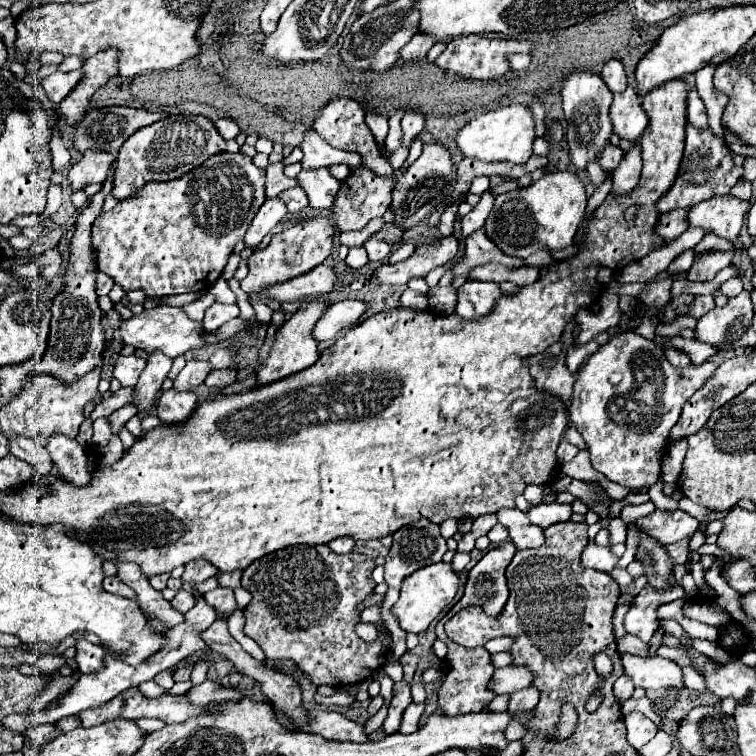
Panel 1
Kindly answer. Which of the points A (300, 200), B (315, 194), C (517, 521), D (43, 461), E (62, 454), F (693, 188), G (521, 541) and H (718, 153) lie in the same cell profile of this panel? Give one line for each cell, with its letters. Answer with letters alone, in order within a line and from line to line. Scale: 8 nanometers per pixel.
A
B
C G
D
E
F H

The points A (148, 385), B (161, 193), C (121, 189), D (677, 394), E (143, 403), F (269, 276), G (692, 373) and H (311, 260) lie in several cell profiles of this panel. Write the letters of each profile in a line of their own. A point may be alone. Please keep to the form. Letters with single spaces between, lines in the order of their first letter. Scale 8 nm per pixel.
A E
B
C
D G
F H

